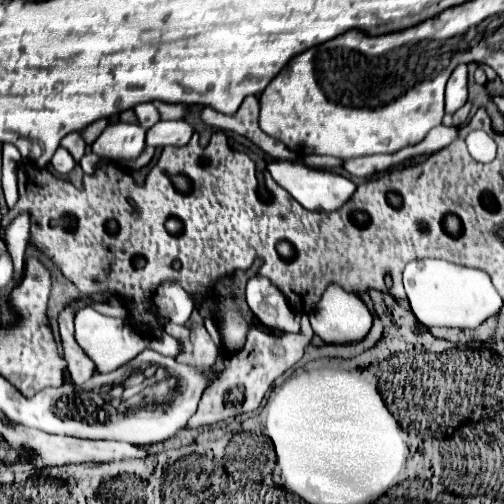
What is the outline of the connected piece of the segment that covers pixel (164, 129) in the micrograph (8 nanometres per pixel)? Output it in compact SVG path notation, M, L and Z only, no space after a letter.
M160 120L146 132L146 144L156 146L184 146L192 138L194 128L184 120Z

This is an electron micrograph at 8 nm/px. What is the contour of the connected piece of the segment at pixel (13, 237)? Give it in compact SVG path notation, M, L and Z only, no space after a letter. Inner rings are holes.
M20 214L12 220L12 224L6 228L6 244L8 252L12 252L14 272L20 272L24 268L24 252L28 246L28 230L30 230L30 218L28 214Z

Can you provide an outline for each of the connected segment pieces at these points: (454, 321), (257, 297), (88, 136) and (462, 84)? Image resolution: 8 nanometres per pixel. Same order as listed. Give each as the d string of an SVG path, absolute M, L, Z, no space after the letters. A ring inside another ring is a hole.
M438 260L410 262L404 270L404 288L414 316L428 328L450 326L472 330L502 308L502 298L494 290L486 272L474 268L440 268Z
M250 278L246 286L246 302L254 318L278 332L298 332L300 316L294 314L286 296L268 280L268 278Z
M96 120L96 124L92 124L92 126L88 126L86 128L86 132L82 134L82 138L86 140L86 144L90 146L100 134L102 134L102 130L108 126L108 120Z
M458 64L446 84L446 112L454 114L458 108L466 104L468 96L468 70L466 64Z

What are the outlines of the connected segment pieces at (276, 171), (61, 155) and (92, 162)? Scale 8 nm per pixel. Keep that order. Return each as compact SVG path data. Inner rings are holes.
M270 160L268 162L268 170L272 174L272 178L282 186L286 188L294 200L298 200L304 208L308 210L318 210L318 212L334 212L338 210L342 204L346 204L354 190L356 190L356 184L340 174L334 174L334 172L328 172L328 170L316 170L316 168L310 168L306 166L302 160Z
M60 146L60 148L56 150L56 154L52 156L50 164L52 164L52 168L54 168L56 172L60 172L60 174L68 174L68 172L76 166L72 154L70 154L66 148L62 148L62 146Z
M91 153L91 157L83 157L79 163L85 174L92 175L100 161L101 158L98 155Z

